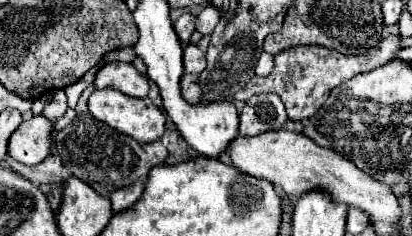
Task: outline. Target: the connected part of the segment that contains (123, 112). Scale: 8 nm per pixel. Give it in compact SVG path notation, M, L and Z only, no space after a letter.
M99 89L99 91L93 91L93 95L89 97L89 113L97 121L107 123L109 127L117 129L119 133L125 133L125 135L133 137L139 143L157 141L165 133L165 115L163 115L161 109L157 109L153 105L153 101L149 97L135 99L135 97L123 95L115 89Z

